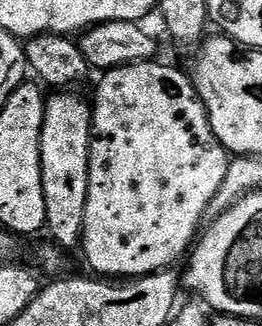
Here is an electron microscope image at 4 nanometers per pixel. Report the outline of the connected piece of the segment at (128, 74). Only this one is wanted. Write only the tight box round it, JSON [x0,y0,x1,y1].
[80,60,231,279]

